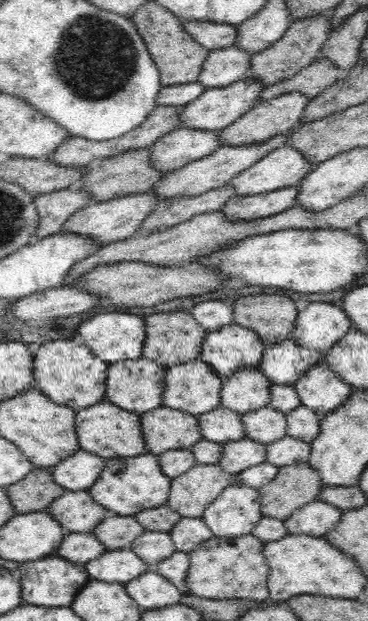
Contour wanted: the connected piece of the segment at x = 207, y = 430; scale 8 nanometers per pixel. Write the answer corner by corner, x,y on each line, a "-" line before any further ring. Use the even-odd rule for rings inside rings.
224,406
197,416
204,439
220,444
246,438
241,414

